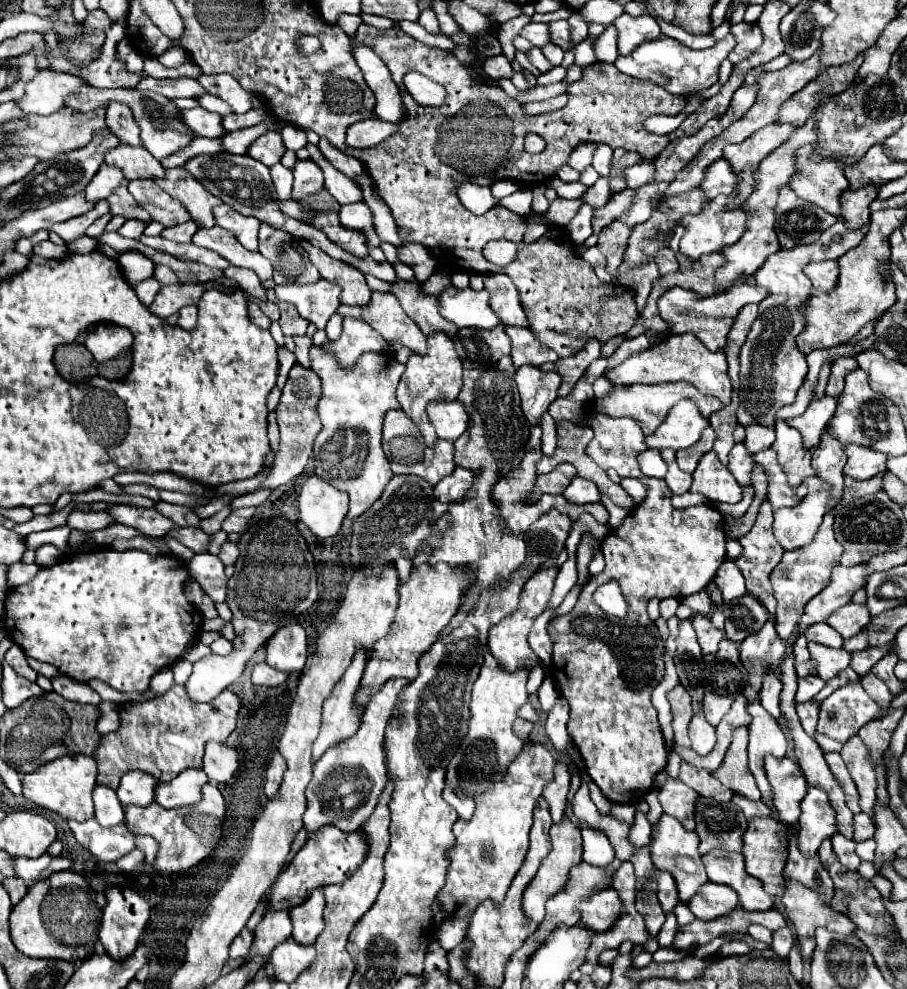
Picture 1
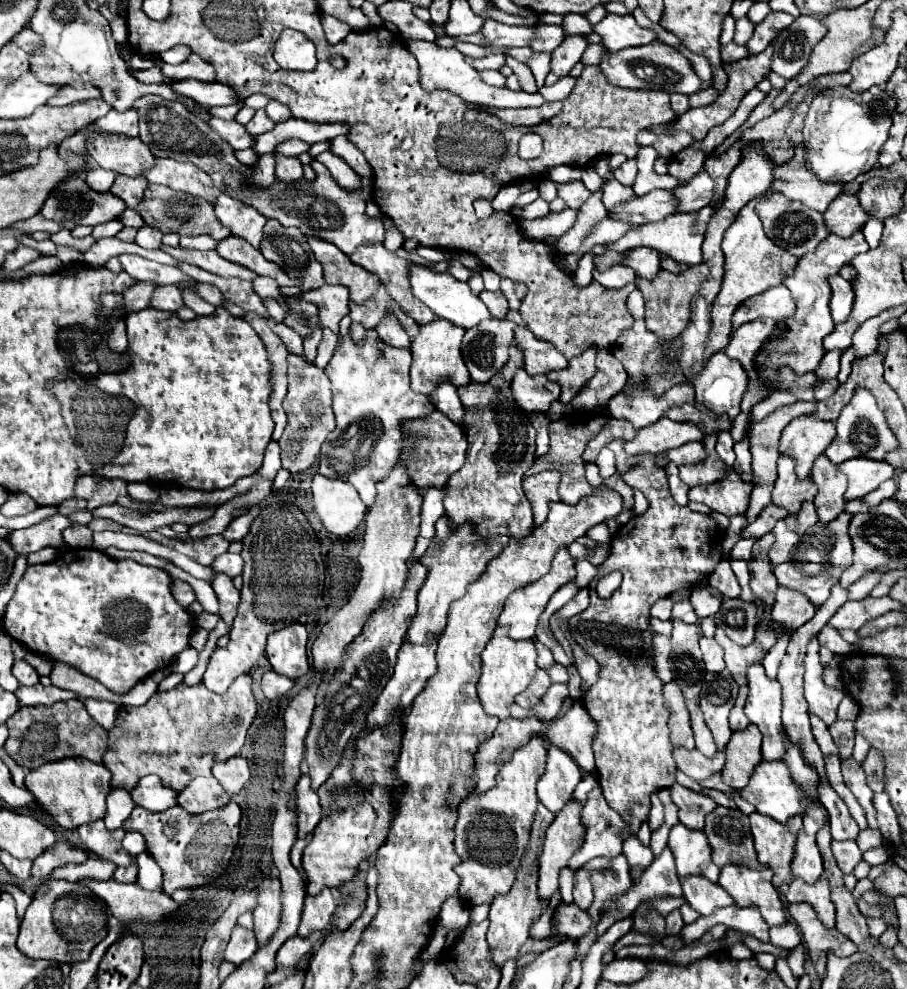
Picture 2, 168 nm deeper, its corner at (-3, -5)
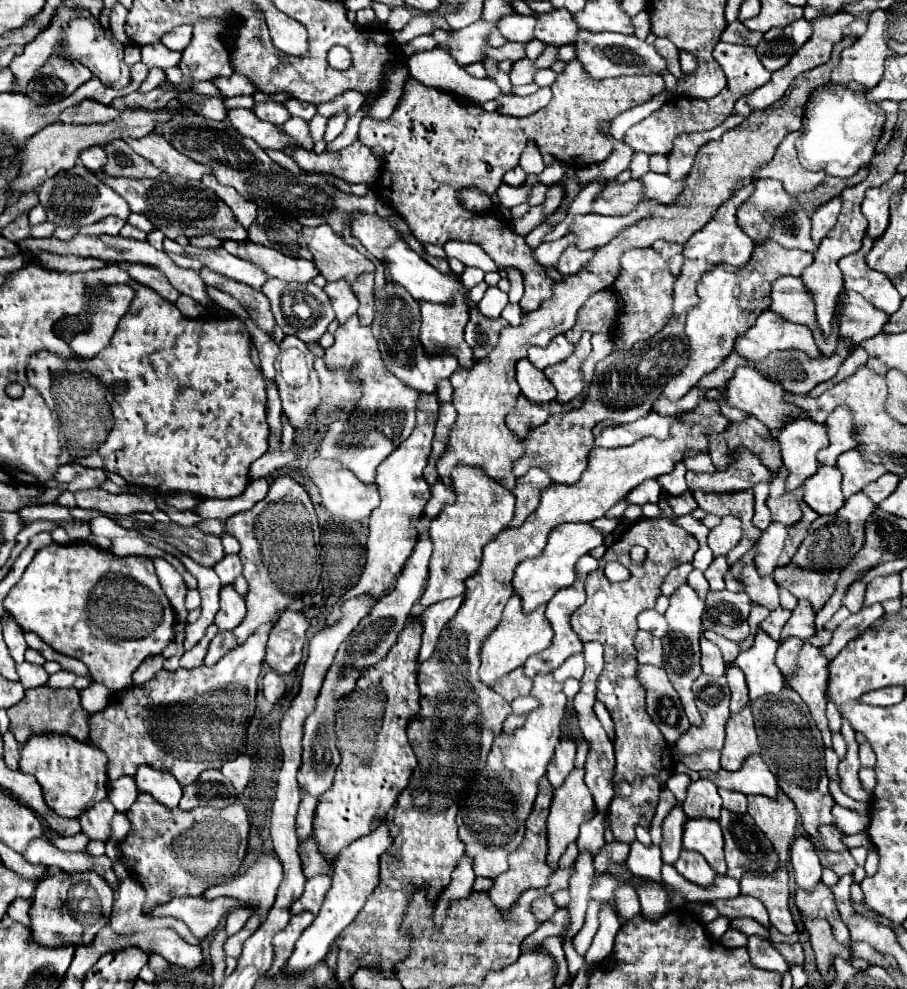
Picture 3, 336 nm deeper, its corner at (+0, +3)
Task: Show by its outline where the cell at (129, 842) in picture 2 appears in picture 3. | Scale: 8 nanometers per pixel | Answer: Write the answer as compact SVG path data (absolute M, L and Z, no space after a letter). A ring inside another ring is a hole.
M116 813L112 819L112 841L122 843L130 833L130 821L124 813Z

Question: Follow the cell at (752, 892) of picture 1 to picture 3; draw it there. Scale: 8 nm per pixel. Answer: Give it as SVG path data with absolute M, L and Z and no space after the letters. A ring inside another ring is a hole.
M778 867L772 875L754 875L744 873L740 879L740 891L742 895L754 895L758 897L764 907L768 909L770 923L784 935L792 935L796 931L796 925L792 921L790 909L788 909L788 871L784 867Z

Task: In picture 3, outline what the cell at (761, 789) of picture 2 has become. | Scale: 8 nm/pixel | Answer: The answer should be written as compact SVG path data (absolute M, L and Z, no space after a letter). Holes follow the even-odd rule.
M750 755L744 761L742 769L738 769L736 773L728 773L724 769L720 769L718 773L700 771L700 777L706 777L714 785L720 785L724 789L738 791L744 795L764 795L764 797L776 799L780 791L776 777L770 773L768 765L760 755Z

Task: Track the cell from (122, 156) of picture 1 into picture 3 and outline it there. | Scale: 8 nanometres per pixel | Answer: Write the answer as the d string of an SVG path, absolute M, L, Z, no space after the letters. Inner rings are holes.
M82 101L76 105L76 109L66 109L60 115L62 123L70 125L92 125L92 123L106 123L118 119L120 113L116 113L112 107L106 105L96 105L94 101Z

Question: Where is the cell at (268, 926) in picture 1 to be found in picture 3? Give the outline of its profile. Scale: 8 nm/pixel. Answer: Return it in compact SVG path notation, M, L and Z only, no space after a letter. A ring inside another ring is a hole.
M264 855L244 875L232 879L230 883L210 887L202 898L212 900L222 896L234 897L240 903L248 905L254 913L264 917L276 899L280 881L282 881L280 861L274 855Z

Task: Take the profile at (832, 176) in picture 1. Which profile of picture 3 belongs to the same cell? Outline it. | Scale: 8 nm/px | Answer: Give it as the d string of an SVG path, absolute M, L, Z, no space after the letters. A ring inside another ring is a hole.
M800 131L788 133L784 137L784 141L778 145L774 159L768 165L764 165L764 169L758 169L754 173L754 179L764 179L764 177L778 179L778 181L782 181L784 189L790 195L814 191L820 185L820 181L824 181L828 175L826 173L812 173L800 165L798 155L796 155L796 147L794 147L794 141L798 139L798 135L800 135Z

